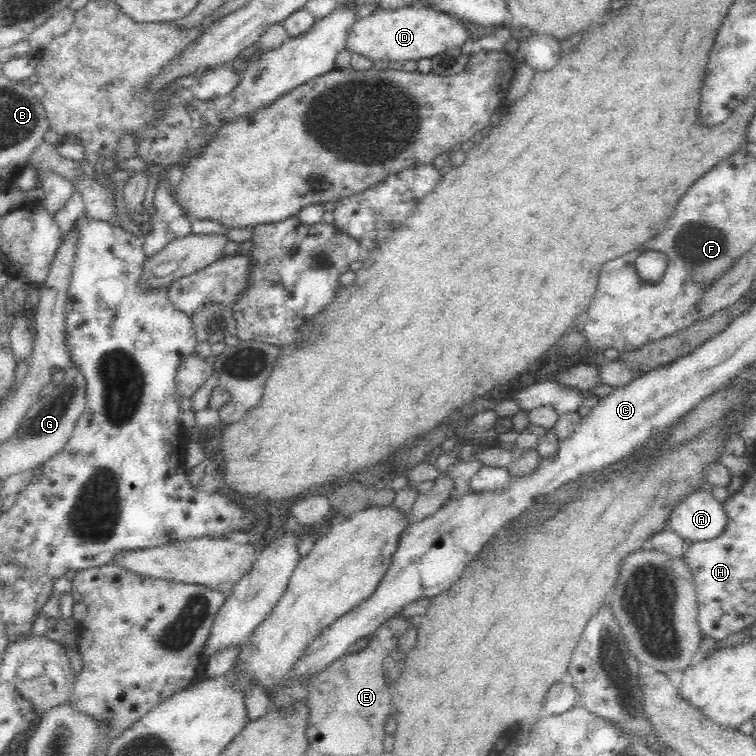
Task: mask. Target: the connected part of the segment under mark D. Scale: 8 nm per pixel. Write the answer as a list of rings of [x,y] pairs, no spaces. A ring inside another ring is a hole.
[[[410,3],[397,10],[383,10],[377,8],[370,16],[357,19],[348,32],[347,47],[349,52],[358,52],[368,55],[373,60],[389,61],[419,61],[423,58],[432,58],[462,48],[468,38],[471,38],[472,30],[466,26],[466,21],[452,13],[446,12],[445,8],[437,5],[427,5],[425,8],[415,8]]]

